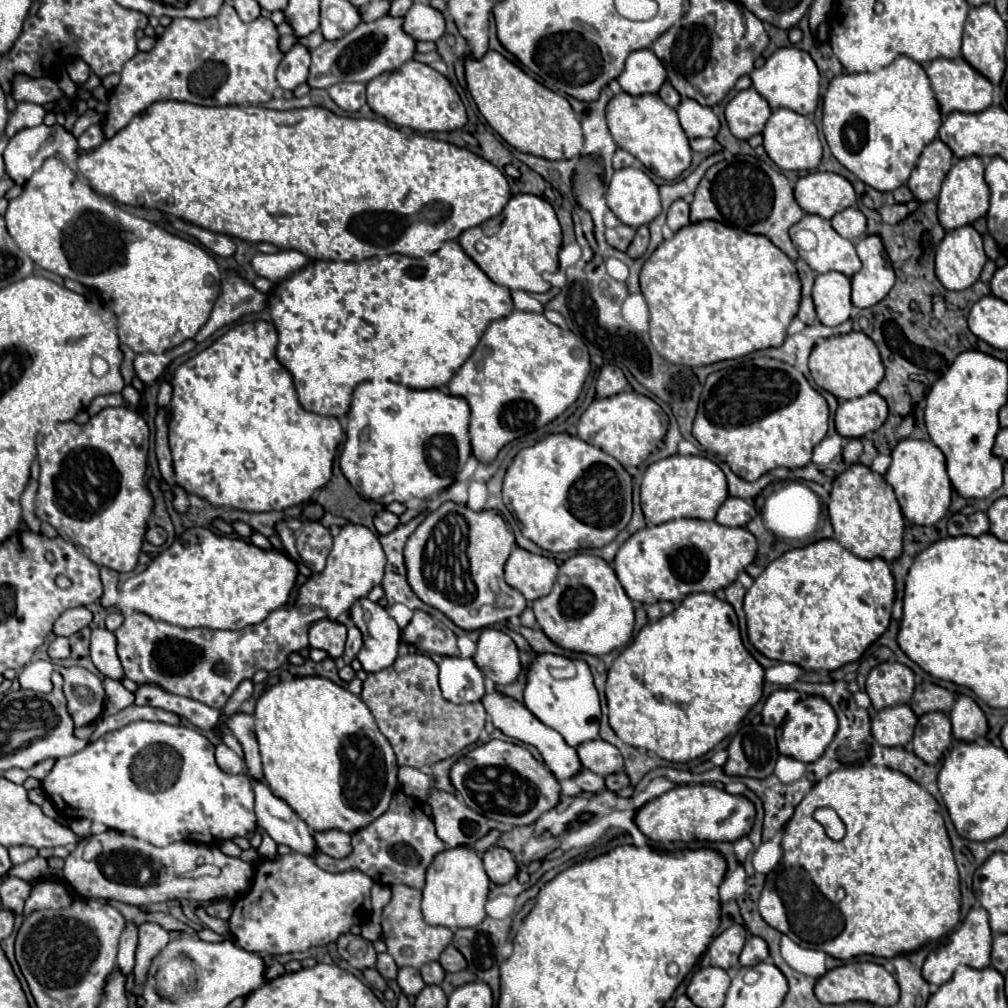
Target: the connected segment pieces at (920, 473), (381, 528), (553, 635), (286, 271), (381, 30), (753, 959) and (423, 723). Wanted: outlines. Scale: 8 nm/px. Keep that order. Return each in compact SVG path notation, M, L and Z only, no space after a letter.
M901 440L891 452L891 466L883 476L895 490L903 516L919 526L933 526L939 522L951 504L951 482L945 468L943 452L927 440Z
M381 510L373 522L375 522L375 528L379 534L387 534L399 526L399 516L391 514L389 510Z
M575 554L567 562L563 562L553 590L547 596L531 602L531 608L537 616L541 630L545 632L545 636L565 650L603 656L619 646L625 646L633 636L635 609L629 596L625 594L623 586L619 584L615 570L603 558L597 558L591 554Z
M281 250L277 254L261 254L259 252L251 260L253 270L271 282L279 282L279 280L291 276L305 264L307 264L307 256L297 250Z
M383 16L371 24L359 24L341 40L323 42L311 50L311 74L307 84L311 88L329 88L337 82L369 82L383 72L399 68L415 54L415 40L403 32L403 18Z
M749 936L743 946L743 952L739 956L739 964L741 966L755 966L755 964L763 962L767 956L769 956L767 942L759 936Z
M401 643L397 660L381 670L381 672L373 672L367 674L365 682L363 682L363 692L361 692L361 700L369 706L371 714L377 720L379 730L383 732L383 736L389 740L399 766L411 766L411 768L423 768L423 766L431 766L435 762L441 762L457 752L461 752L465 746L477 742L479 732L485 726L485 708L483 704L453 704L449 700L445 700L441 696L439 690L439 666L435 664L435 660L431 656L425 654L416 654L414 646Z

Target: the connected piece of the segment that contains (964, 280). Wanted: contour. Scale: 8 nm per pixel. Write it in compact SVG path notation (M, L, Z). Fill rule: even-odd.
M963 226L945 234L935 254L935 274L947 290L967 290L977 280L987 262L981 234L973 226Z

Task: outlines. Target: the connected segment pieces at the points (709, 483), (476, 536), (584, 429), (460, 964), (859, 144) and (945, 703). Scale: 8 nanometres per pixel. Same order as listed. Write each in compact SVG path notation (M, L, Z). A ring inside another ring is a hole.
M669 456L653 462L641 482L641 509L651 524L663 524L675 518L713 520L727 498L727 480L717 464L703 456Z
M445 502L435 512L431 512L411 534L405 548L405 568L407 582L411 590L429 606L443 612L455 626L463 630L483 630L495 622L507 620L511 616L521 616L527 600L521 592L507 586L503 580L503 566L515 546L513 532L507 530L503 518L495 512L471 512L465 506Z
M619 392L607 400L593 400L577 424L577 434L583 442L601 448L619 460L625 468L639 466L663 440L667 426L661 418L663 410L657 402L635 392Z
M447 946L447 948L443 950L443 956L439 958L439 964L441 964L447 972L459 972L459 970L463 970L463 968L467 966L463 954L461 954L455 946Z
M899 56L885 72L839 74L823 99L822 131L831 154L867 186L889 192L907 182L923 146L939 132L941 114L921 64Z
M919 684L915 688L915 694L913 694L909 706L915 712L915 716L923 716L927 712L949 714L953 708L953 702L955 702L955 696L949 690L945 690L937 684Z

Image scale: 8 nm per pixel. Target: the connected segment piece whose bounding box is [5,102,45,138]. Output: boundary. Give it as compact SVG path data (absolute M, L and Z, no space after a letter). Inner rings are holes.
M17 104L17 110L9 116L7 122L7 136L11 138L15 132L19 132L19 128L31 128L31 126L39 126L43 122L45 116L45 108L39 104Z

